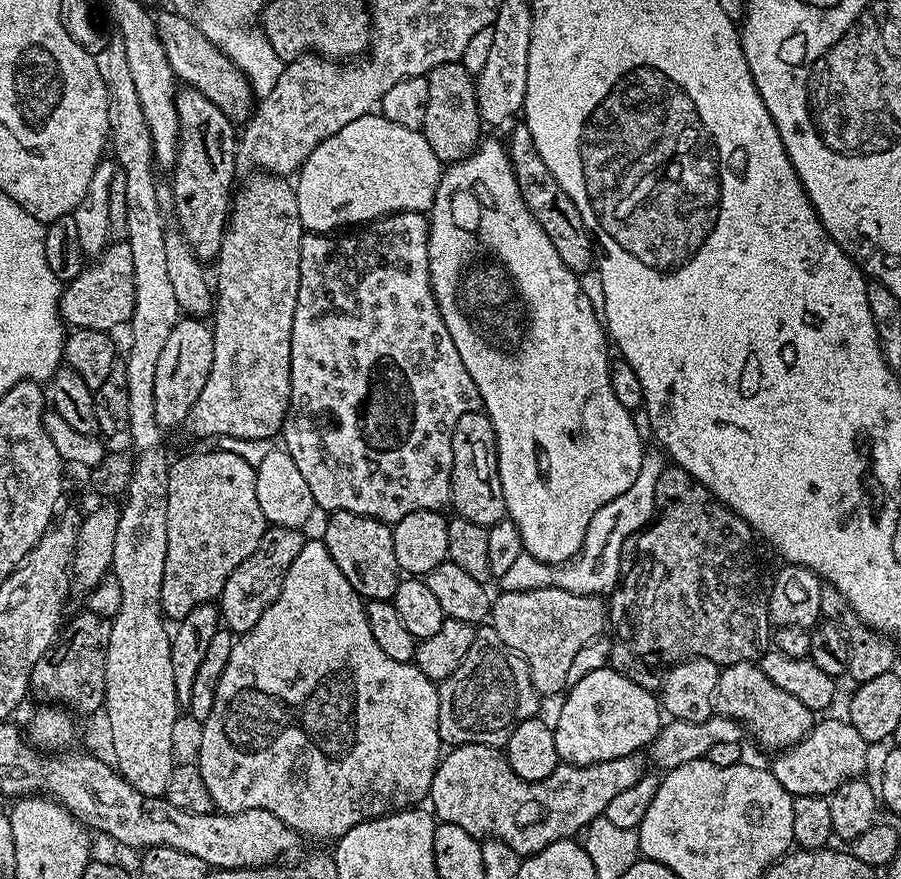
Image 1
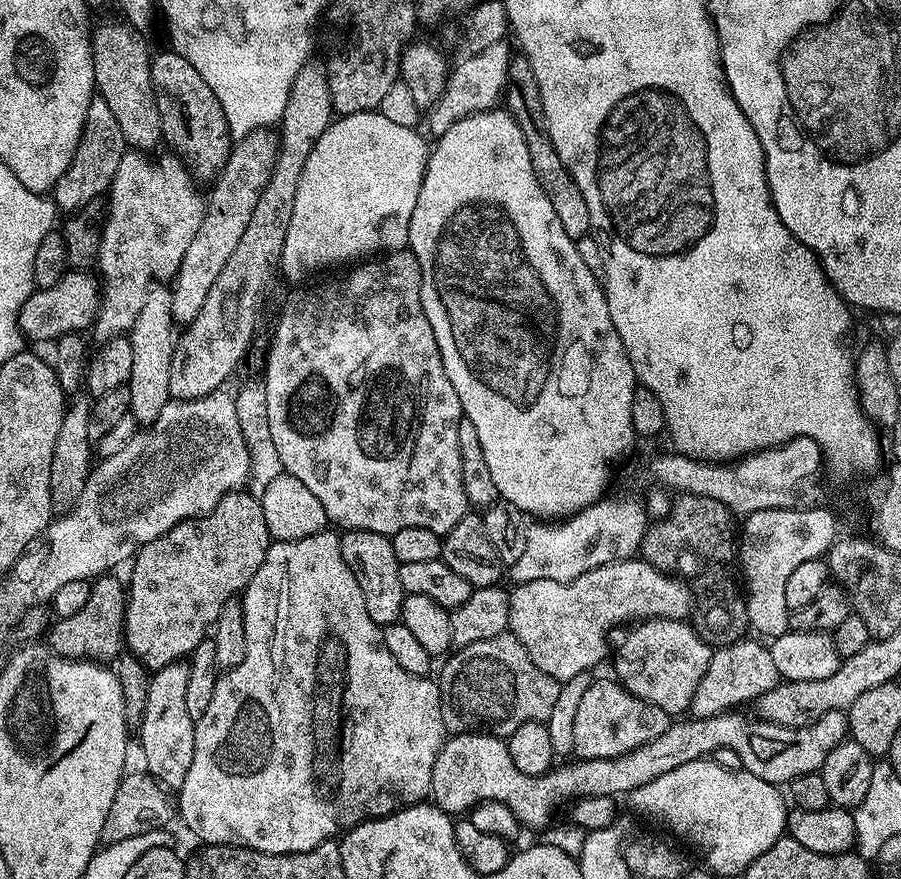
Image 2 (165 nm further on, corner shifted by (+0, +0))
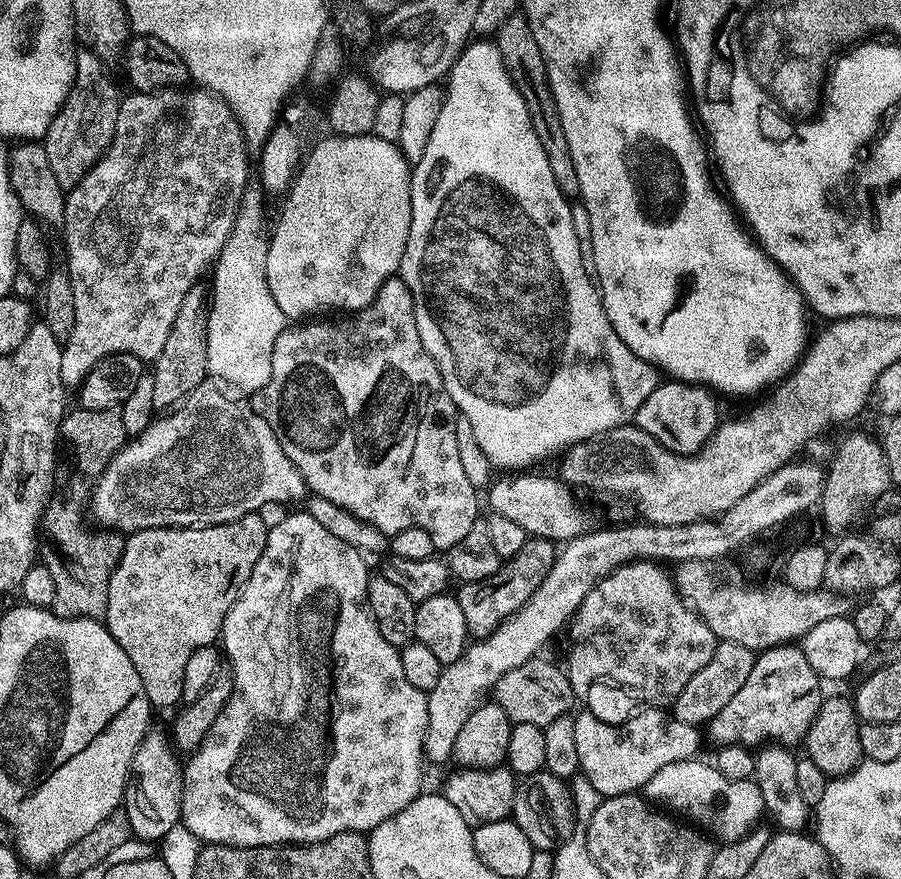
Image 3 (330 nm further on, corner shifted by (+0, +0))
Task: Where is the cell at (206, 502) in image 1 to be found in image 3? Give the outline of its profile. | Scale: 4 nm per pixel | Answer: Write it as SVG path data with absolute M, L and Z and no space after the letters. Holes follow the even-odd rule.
M247 512L242 518L225 524L205 524L195 528L147 528L141 532L133 532L125 539L122 558L112 571L110 578L108 605L102 620L110 630L114 642L118 642L118 646L122 646L122 650L126 650L130 662L134 662L134 670L138 670L138 678L142 678L142 690L146 690L146 698L152 703L153 709L172 707L175 709L181 703L182 673L186 670L186 662L190 658L190 654L194 654L194 650L207 644L215 645L221 639L224 631L224 615L230 610L230 606L234 606L234 602L240 597L241 590L244 589L244 583L248 581L254 566L262 558L262 550L266 546L270 527L269 521L264 521L262 517L260 512Z

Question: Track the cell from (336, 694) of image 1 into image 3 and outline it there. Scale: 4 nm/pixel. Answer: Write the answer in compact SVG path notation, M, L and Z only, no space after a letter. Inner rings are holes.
M308 510L296 512L285 520L273 523L268 530L266 546L268 552L278 554L278 544L294 544L290 550L296 554L296 570L300 580L294 582L294 596L300 598L302 608L256 608L256 586L262 586L263 558L260 558L250 574L250 578L244 583L244 589L240 597L230 606L230 610L224 615L224 631L222 633L222 652L232 663L230 677L233 690L229 700L222 706L217 720L205 734L205 738L189 755L184 769L184 789L182 790L182 806L180 807L180 819L192 833L205 845L229 844L231 847L274 847L299 846L301 844L316 844L319 840L330 838L334 834L343 832L359 832L367 834L373 828L377 828L386 818L397 816L410 802L414 802L421 795L420 779L424 776L424 739L428 729L428 694L418 690L418 686L410 686L406 679L406 673L402 671L402 658L400 649L394 647L378 630L378 622L368 605L368 582L370 571L365 553L348 545L340 538L330 534L312 517Z

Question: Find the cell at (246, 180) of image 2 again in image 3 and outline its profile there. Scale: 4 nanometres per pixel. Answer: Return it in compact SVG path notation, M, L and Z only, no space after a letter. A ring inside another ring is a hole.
M200 286L192 287L186 294L170 334L166 334L166 346L154 361L150 374L154 378L154 409L168 410L185 400L199 384L205 383L208 371L208 308L206 292Z

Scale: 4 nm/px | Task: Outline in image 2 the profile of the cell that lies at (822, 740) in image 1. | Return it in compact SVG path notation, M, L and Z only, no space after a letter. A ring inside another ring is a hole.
M729 710L705 720L676 718L658 738L626 754L598 760L577 759L576 764L564 762L561 768L553 767L544 776L522 774L510 759L508 745L501 737L487 732L457 732L445 739L434 762L430 796L437 808L449 814L467 814L483 800L502 802L514 810L514 818L518 818L525 829L544 830L553 823L552 815L566 800L572 802L581 796L624 798L638 790L638 786L646 786L646 782L678 766L686 766L686 762L711 757L714 750L723 748L736 751L738 758L742 758L743 771L762 778L762 782L787 786L802 774L819 772L826 762L826 754L848 736L847 715L838 710L830 710L830 714L822 714L822 718L801 728L778 726L740 712L743 711Z

